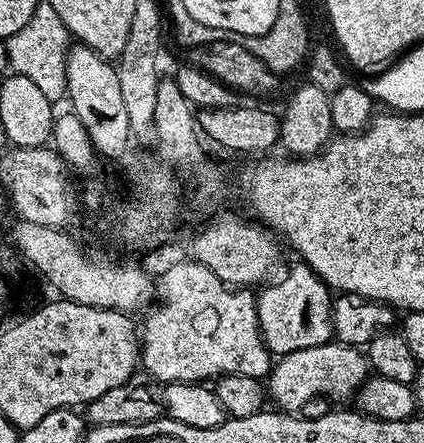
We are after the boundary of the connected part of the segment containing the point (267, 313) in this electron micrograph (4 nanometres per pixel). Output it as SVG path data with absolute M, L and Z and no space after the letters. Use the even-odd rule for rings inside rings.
M295 262L287 276L272 279L258 289L255 305L259 330L268 352L282 354L293 350L309 350L309 346L330 344L333 340L333 318L331 317L332 289L316 276L308 264Z

